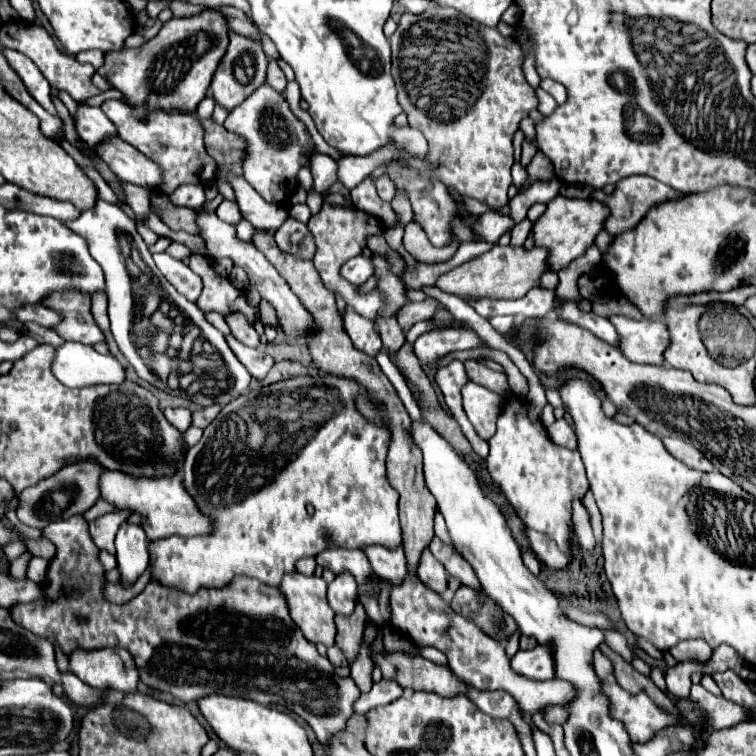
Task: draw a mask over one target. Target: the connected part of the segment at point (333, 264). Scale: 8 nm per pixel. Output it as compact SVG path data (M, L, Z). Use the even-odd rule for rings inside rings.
M323 204L321 212L317 216L311 216L311 220L307 222L309 230L315 236L315 244L317 244L317 252L313 258L313 264L323 280L323 284L327 284L327 288L331 292L339 292L347 304L351 304L361 316L371 316L371 320L375 320L377 310L379 310L379 296L375 296L375 290L369 292L367 296L359 296L357 294L357 286L347 284L347 280L343 280L339 276L339 268L353 258L355 254L361 254L367 234L375 234L377 230L381 232L381 220L367 214L367 212L359 212L359 210L347 210L341 206L331 206L331 204Z

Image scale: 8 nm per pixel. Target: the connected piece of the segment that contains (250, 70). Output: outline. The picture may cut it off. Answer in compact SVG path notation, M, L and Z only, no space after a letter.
M231 32L231 42L229 42L229 48L227 48L227 54L221 60L217 72L213 74L213 82L211 82L211 88L209 88L215 104L219 104L227 110L233 110L235 106L239 106L247 96L251 96L251 92L255 92L255 88L259 88L259 84L265 82L267 62L269 60L267 60L263 48L257 42Z

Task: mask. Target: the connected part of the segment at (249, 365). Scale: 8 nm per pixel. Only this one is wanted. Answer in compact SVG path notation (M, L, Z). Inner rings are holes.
M231 334L227 336L227 344L233 350L233 354L239 358L239 362L249 370L249 374L253 378L263 378L267 376L267 372L273 366L273 358L269 354L265 354L261 348L249 348L245 344L241 344L239 340L235 340Z

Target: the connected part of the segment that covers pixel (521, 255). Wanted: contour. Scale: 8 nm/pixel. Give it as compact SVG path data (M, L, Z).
M493 244L489 252L475 256L473 260L461 264L459 268L453 268L451 272L443 274L437 280L437 288L461 298L467 298L467 296L471 298L491 296L491 298L509 298L509 300L523 298L531 288L539 286L543 272L549 270L547 256L549 256L549 250L541 246L533 246L527 250L525 246Z

